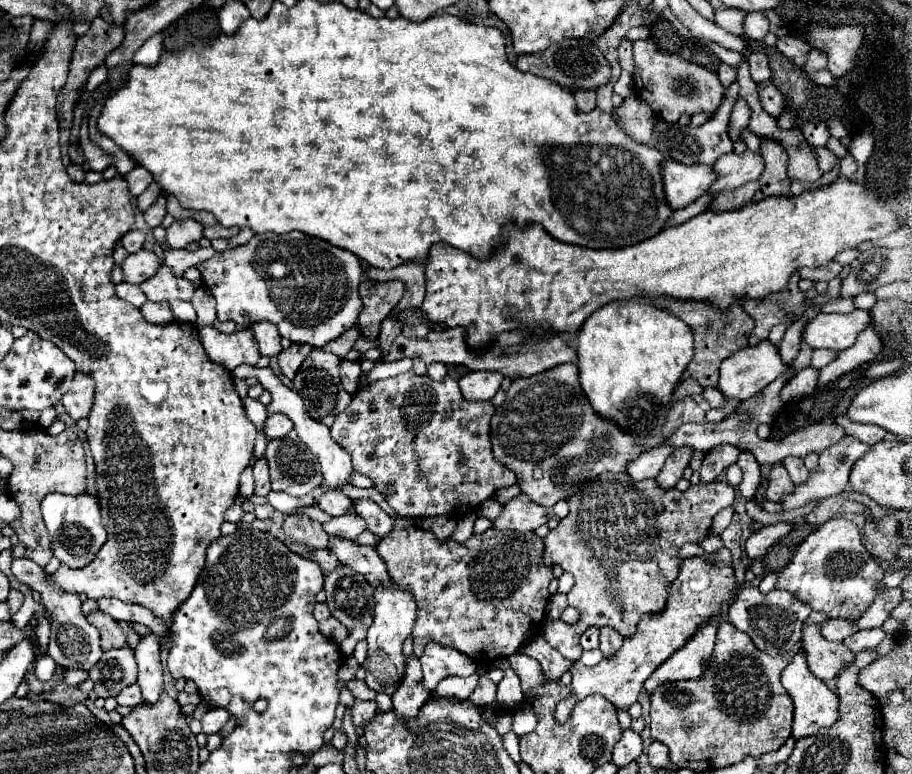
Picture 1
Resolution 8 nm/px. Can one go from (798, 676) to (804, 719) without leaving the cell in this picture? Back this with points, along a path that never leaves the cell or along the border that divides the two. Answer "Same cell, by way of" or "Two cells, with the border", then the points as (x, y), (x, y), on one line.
Same cell, by way of (802, 720)

